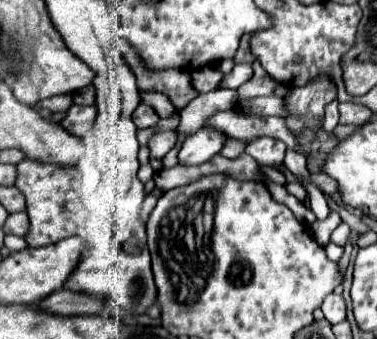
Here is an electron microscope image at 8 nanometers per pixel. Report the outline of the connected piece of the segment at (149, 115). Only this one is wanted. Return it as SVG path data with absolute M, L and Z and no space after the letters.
M139 105L139 109L135 109L135 113L133 113L133 117L131 117L133 121L135 121L135 125L139 127L139 129L147 129L147 127L153 127L157 121L159 121L159 117L157 117L157 113L151 109L151 107L147 107L147 105Z

